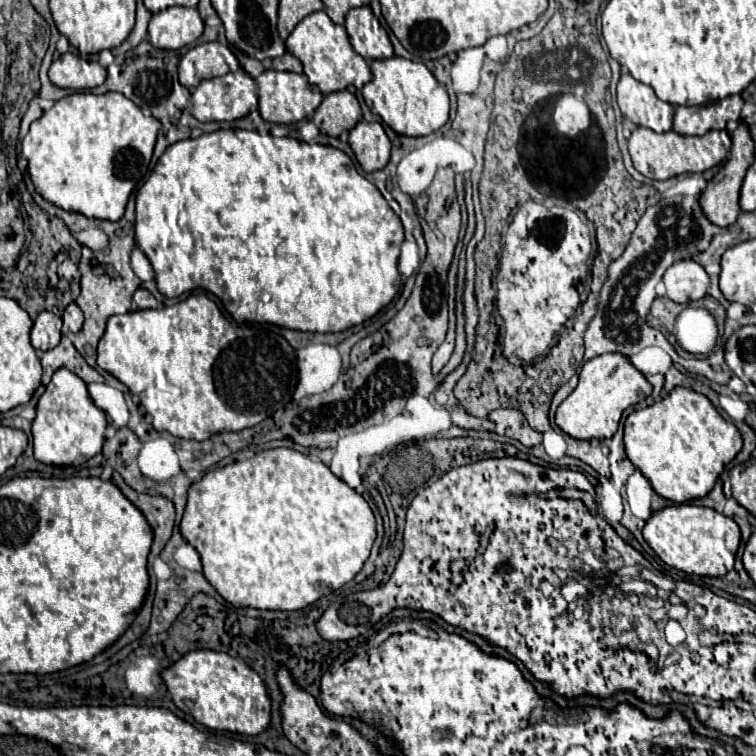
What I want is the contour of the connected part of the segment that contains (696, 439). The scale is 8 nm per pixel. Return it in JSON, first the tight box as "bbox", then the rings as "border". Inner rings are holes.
{"bbox":[625,387,743,503],"border":[[[675,387],[663,401],[635,409],[625,419],[625,449],[629,461],[649,479],[661,497],[673,503],[705,497],[741,447],[743,439],[737,427],[723,419],[705,395],[687,387]]]}

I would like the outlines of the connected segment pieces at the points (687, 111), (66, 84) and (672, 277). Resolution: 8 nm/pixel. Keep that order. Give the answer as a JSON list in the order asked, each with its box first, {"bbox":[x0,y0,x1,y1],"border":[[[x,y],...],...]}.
[{"bbox":[673,94,744,135],"border":[[[738,94],[699,106],[676,106],[673,131],[705,135],[711,129],[725,129],[728,121],[739,121],[744,103]]]},{"bbox":[49,52,107,90],"border":[[[71,52],[57,57],[49,67],[49,79],[55,87],[90,90],[104,83],[107,73],[95,61],[85,61]]]},{"bbox":[663,259,709,305],"border":[[[683,259],[683,261],[673,263],[665,271],[663,283],[667,287],[667,297],[671,301],[687,305],[687,303],[699,301],[707,295],[709,275],[697,261]]]}]

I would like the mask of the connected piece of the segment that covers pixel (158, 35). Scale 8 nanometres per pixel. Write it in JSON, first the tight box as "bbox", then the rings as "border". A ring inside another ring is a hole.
{"bbox":[149,7,203,49],"border":[[[169,7],[153,15],[149,23],[149,41],[157,49],[181,49],[195,43],[203,33],[203,19],[197,9]]]}

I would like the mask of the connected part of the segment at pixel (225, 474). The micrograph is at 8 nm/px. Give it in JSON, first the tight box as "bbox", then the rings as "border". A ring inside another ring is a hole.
{"bbox":[179,447,375,611],"border":[[[279,447],[279,449],[261,451],[261,453],[253,455],[251,459],[245,459],[245,461],[235,461],[231,465],[207,471],[201,481],[197,481],[197,483],[193,483],[189,487],[187,505],[185,505],[185,513],[183,513],[179,531],[181,531],[183,539],[197,549],[197,553],[201,555],[205,579],[209,581],[209,585],[227,603],[231,603],[235,607],[255,607],[255,609],[271,609],[271,611],[295,611],[295,609],[307,607],[307,605],[315,603],[317,599],[329,595],[331,591],[339,589],[341,585],[351,581],[361,571],[363,563],[367,561],[367,557],[371,553],[373,541],[375,541],[375,517],[373,517],[371,507],[367,505],[367,501],[359,493],[355,493],[351,487],[347,487],[345,481],[339,481],[339,477],[335,477],[325,463],[313,461],[311,457],[307,457],[307,455],[303,455],[303,453],[295,451],[295,449]]]}

